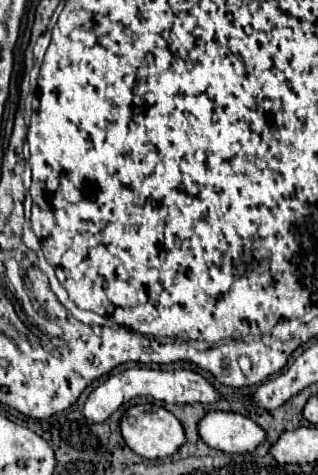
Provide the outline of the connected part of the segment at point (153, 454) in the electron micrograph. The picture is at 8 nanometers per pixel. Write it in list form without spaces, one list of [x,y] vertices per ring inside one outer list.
[[[142,403],[142,405],[130,407],[124,413],[120,427],[122,427],[122,437],[124,437],[126,445],[136,455],[146,457],[146,459],[170,457],[170,455],[174,455],[186,443],[184,429],[182,429],[180,421],[170,411],[166,411],[164,407],[156,407],[156,405],[150,405],[150,403]]]

